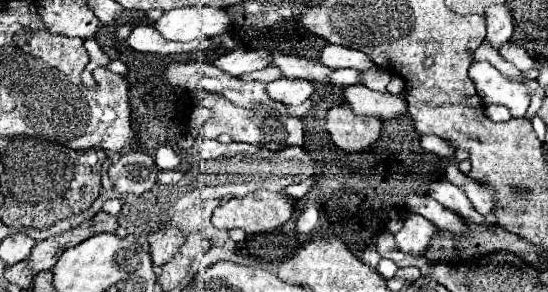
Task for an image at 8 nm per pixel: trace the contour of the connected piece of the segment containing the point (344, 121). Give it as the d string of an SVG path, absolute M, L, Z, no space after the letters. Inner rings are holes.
M334 106L328 110L326 126L336 146L346 152L360 152L380 138L382 122L378 118L358 118L350 106Z

